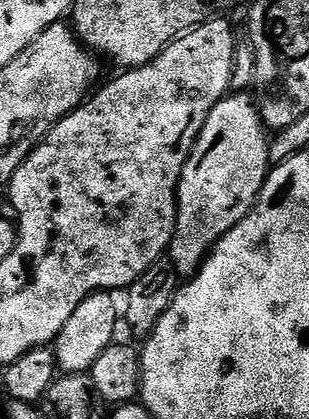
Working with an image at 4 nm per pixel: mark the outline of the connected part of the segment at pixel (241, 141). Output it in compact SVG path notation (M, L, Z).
M228 94L209 110L205 126L201 126L195 139L193 150L181 170L177 193L177 211L175 214L175 232L171 236L169 260L174 271L191 274L207 259L220 236L224 236L249 214L255 204L259 191L267 180L267 173L272 167L271 145L268 129L263 127L259 109L252 97L247 94Z

